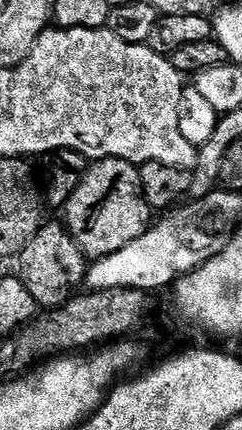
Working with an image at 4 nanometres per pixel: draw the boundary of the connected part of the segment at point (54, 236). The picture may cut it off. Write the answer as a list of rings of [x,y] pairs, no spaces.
[[[50,222],[40,226],[33,240],[29,240],[29,244],[25,244],[25,248],[17,255],[17,276],[23,281],[25,288],[29,288],[33,300],[37,300],[43,310],[53,310],[68,302],[73,292],[84,285],[89,265],[83,249],[75,243],[66,225],[59,223],[58,226],[57,223]]]

